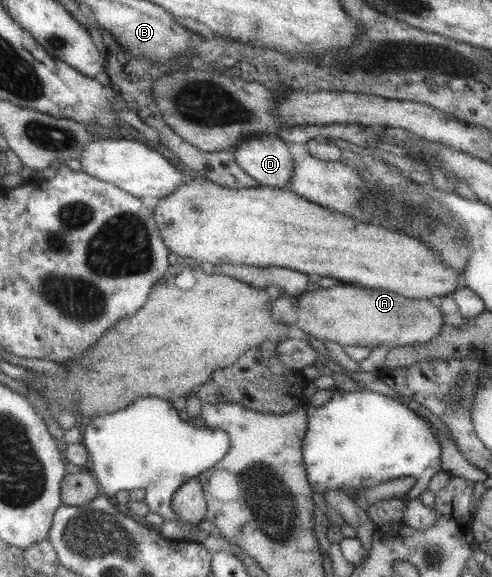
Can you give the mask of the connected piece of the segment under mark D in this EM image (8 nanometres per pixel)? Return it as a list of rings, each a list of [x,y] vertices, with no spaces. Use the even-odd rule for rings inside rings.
[[[278,134],[248,137],[233,148],[233,154],[236,164],[258,185],[282,189],[290,182],[292,157]]]

